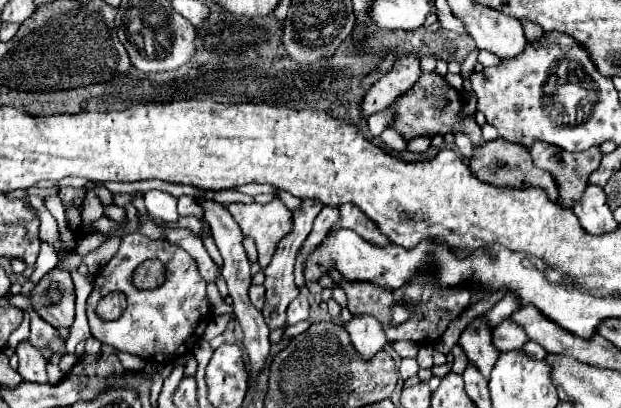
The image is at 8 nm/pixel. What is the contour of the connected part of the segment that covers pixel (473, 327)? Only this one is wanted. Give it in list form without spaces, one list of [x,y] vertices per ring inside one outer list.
[[[473,317],[467,323],[465,331],[459,337],[459,345],[467,353],[469,361],[473,365],[477,365],[481,375],[489,379],[491,367],[493,367],[495,359],[499,357],[499,349],[495,349],[491,345],[491,327],[485,321],[485,317]]]

